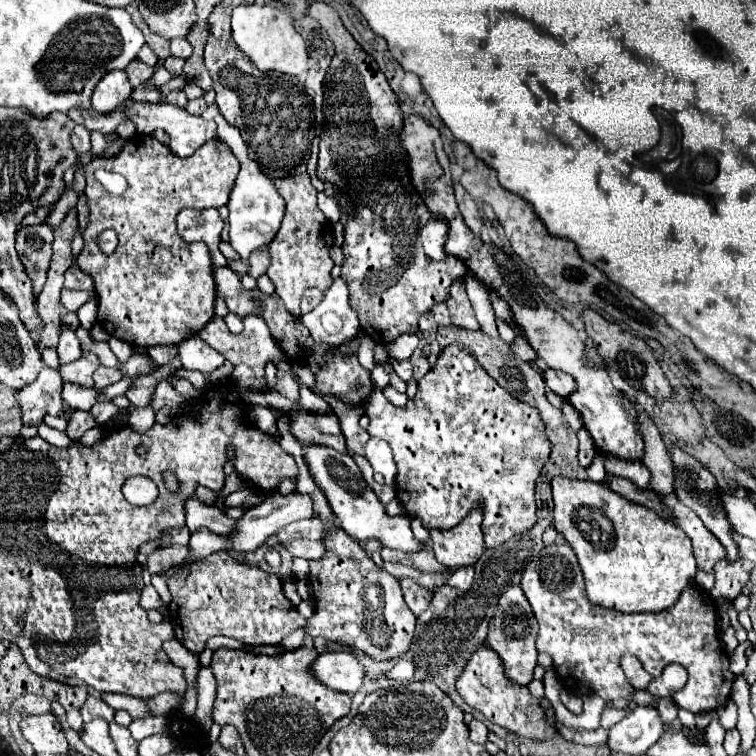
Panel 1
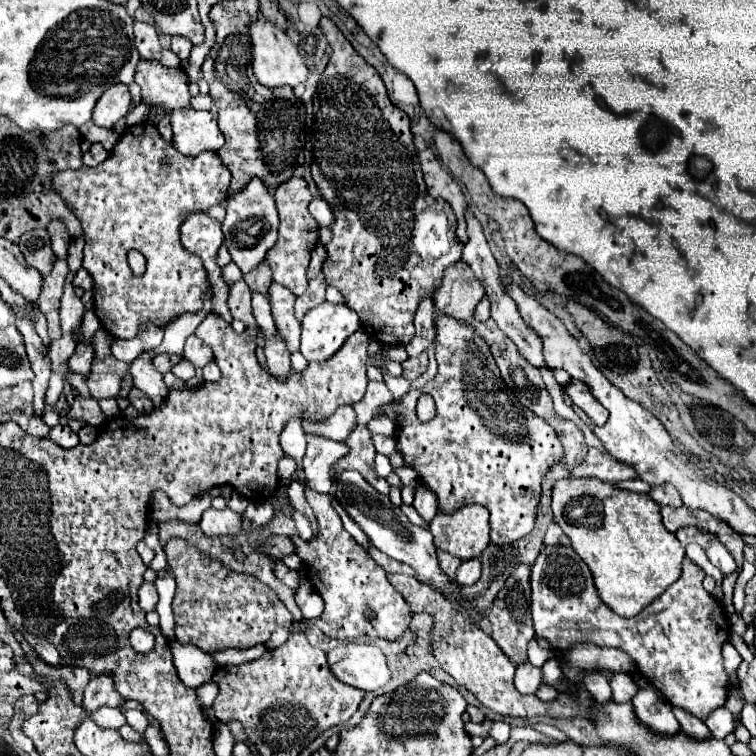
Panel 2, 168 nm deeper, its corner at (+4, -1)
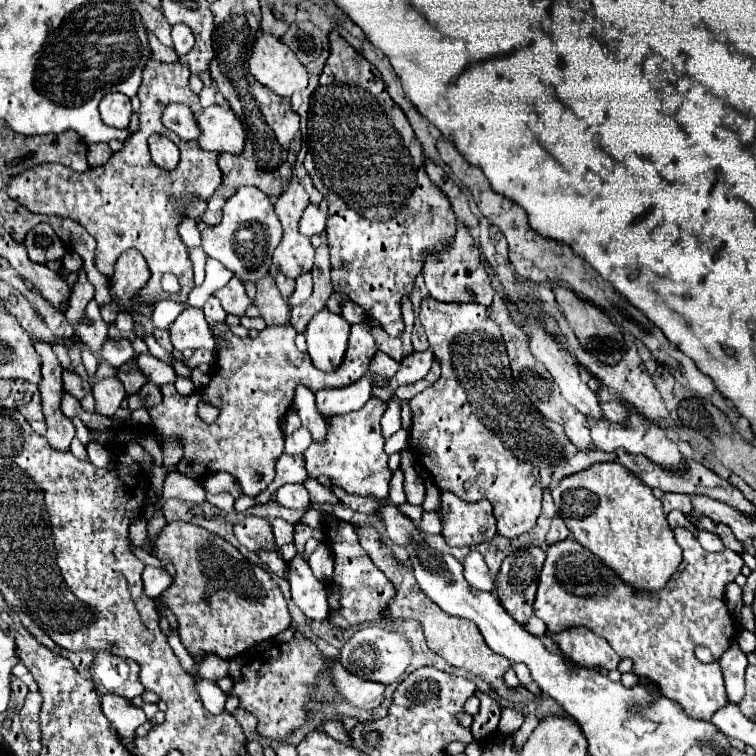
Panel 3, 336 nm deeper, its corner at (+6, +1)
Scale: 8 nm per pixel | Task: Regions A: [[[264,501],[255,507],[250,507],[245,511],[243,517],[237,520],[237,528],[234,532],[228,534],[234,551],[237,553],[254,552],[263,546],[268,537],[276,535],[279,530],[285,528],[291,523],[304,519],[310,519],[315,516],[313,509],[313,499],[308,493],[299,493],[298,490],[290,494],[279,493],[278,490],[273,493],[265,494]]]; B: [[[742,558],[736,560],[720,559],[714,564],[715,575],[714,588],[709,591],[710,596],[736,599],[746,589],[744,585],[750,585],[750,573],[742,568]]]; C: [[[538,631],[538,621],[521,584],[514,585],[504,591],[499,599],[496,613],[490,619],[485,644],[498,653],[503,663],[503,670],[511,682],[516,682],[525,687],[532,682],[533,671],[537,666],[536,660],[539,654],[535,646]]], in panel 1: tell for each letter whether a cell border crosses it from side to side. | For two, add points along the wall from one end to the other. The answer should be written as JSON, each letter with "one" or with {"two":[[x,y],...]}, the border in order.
{"A":"one","B":"one","C":"one"}

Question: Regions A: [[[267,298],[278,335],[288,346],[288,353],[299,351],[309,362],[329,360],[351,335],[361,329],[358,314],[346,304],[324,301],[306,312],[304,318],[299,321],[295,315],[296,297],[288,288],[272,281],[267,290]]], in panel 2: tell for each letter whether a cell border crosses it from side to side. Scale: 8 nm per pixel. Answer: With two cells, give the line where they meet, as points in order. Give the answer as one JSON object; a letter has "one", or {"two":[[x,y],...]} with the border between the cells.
{"A":{"two":[[301,321],[300,336],[299,350]]}}

